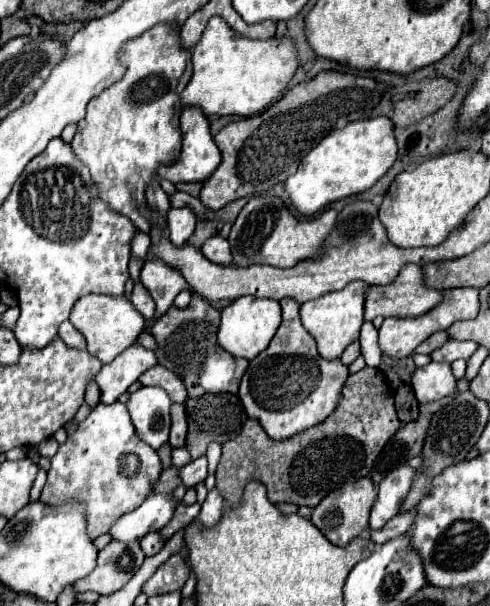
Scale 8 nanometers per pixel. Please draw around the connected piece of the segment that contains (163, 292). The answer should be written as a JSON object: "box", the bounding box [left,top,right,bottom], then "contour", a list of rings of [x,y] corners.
{"box":[140,260,194,318],"contour":[[[160,260],[144,262],[144,266],[140,270],[140,284],[144,284],[144,288],[148,288],[148,292],[152,294],[152,298],[156,302],[154,318],[160,318],[160,316],[164,316],[164,312],[168,312],[168,308],[174,304],[174,298],[180,290],[190,290],[194,294],[194,290],[186,284],[182,274],[176,272],[174,268],[166,266]]]}

